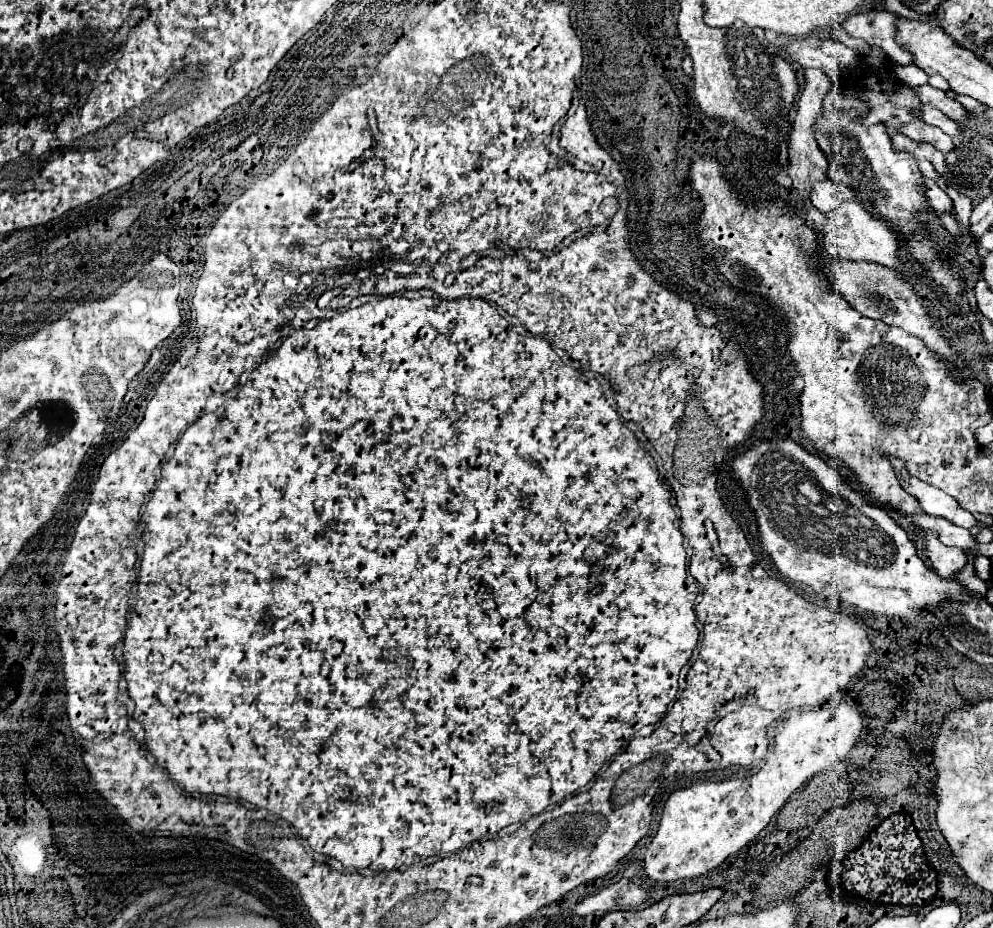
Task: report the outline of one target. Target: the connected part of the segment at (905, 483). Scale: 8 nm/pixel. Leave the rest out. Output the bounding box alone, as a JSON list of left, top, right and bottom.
[891,456,977,530]

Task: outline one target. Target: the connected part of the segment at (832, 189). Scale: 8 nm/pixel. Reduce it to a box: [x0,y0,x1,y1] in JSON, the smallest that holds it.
[809,178,857,214]

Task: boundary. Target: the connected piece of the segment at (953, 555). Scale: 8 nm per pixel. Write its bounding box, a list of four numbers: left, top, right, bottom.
[925,532,967,578]

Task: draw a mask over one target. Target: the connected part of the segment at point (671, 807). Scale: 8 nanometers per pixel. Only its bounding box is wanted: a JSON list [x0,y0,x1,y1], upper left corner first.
[645,702,857,882]

